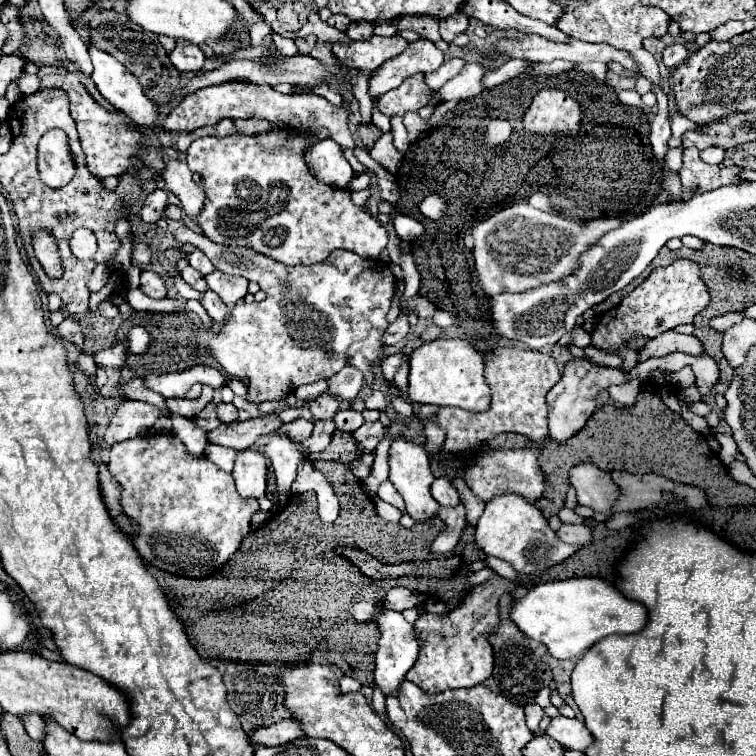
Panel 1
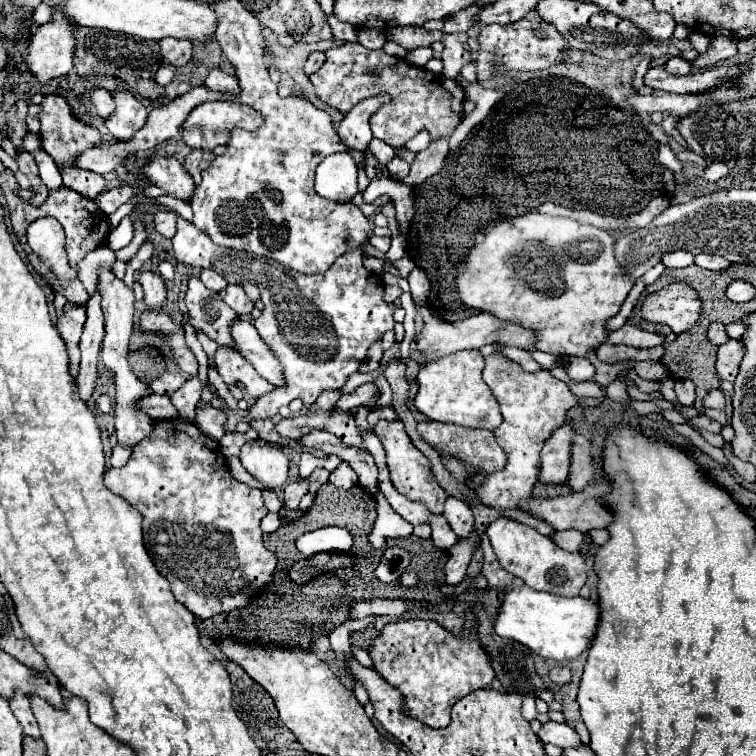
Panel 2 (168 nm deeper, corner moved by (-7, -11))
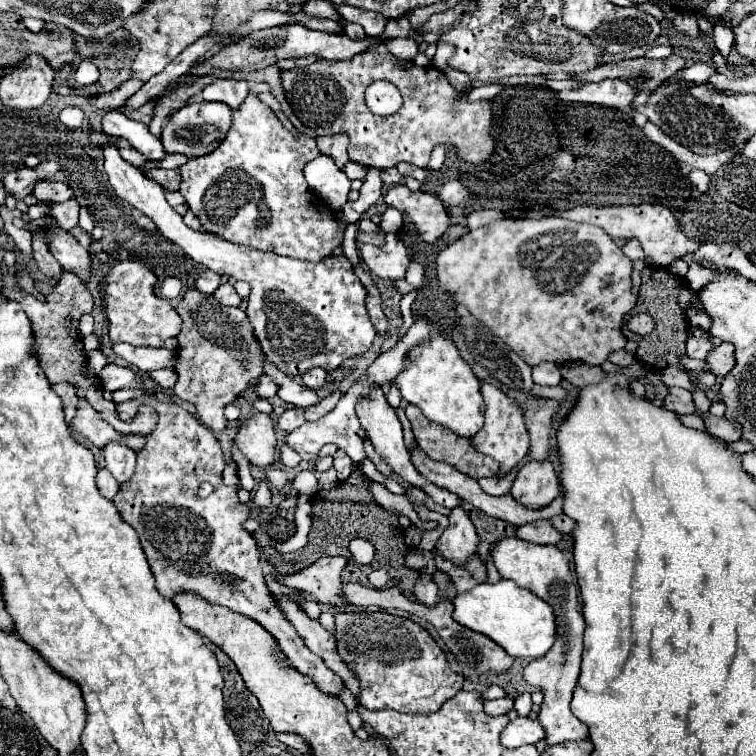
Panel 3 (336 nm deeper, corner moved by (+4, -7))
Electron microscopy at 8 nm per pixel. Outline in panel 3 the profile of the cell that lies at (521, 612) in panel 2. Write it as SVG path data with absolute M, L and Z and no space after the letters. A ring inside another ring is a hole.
M500 579L498 583L480 583L474 589L456 595L452 603L454 619L460 625L488 635L512 657L542 657L556 641L554 607L538 595L532 595L532 591L518 587L510 579Z

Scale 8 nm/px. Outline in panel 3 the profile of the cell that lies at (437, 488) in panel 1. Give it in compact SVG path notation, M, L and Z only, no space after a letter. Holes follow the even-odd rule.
M454 507L450 511L450 525L444 529L436 545L440 553L454 563L464 563L472 553L476 553L478 535L462 507Z

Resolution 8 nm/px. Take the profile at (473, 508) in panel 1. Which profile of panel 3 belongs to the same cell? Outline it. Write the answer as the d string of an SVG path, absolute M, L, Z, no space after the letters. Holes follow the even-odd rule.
M336 613L334 637L340 657L352 667L352 671L362 681L362 691L358 701L366 709L394 709L412 715L434 713L444 705L446 699L462 691L464 675L450 669L446 653L440 651L430 633L410 619L396 617L390 613Z

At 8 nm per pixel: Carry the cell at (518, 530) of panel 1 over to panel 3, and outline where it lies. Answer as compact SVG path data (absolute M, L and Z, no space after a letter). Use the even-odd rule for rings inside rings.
M502 537L494 543L492 549L492 561L504 579L512 579L520 587L530 589L532 593L540 595L544 601L552 603L556 607L556 619L558 619L558 635L556 643L552 645L552 651L544 655L542 659L534 659L524 669L524 681L528 685L540 687L544 693L542 709L540 709L540 723L546 729L546 743L558 745L566 741L578 741L588 737L588 727L570 711L572 701L572 689L576 685L578 673L580 673L580 655L582 655L582 633L584 633L584 617L578 613L578 587L574 583L574 577L570 573L568 559L556 545L536 545L518 537Z

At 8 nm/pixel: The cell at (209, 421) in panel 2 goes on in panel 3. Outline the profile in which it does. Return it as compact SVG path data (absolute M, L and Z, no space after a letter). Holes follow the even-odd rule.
M188 289L176 303L176 313L182 317L182 331L178 335L178 381L174 393L188 399L198 413L198 421L214 433L224 431L224 407L232 403L240 391L252 385L260 375L260 343L254 337L252 325L240 307L224 307L198 289Z

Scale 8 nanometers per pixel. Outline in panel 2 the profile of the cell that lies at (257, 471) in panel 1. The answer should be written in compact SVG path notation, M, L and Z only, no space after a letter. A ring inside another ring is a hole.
M247 441L241 447L239 459L243 467L265 485L265 489L281 487L287 481L289 455L281 447L261 441Z

